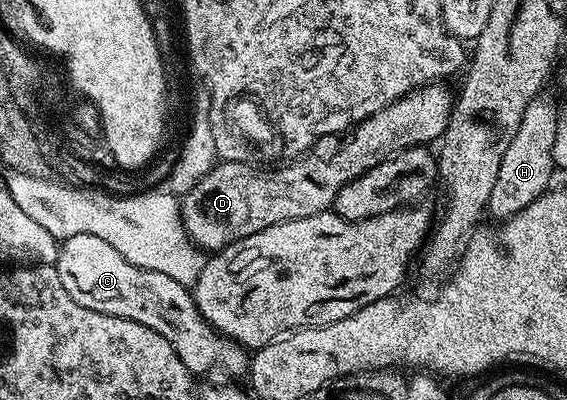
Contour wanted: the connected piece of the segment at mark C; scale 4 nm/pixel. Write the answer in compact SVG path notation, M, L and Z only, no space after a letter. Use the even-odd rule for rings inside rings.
M73 234L73 238L69 238L62 245L61 256L64 261L67 259L71 263L60 263L58 269L61 286L65 286L65 290L69 290L69 298L73 298L73 302L77 302L89 310L97 310L106 316L141 322L141 326L149 326L149 330L157 330L157 334L161 334L161 338L165 338L165 342L174 346L181 362L185 362L185 366L193 374L207 372L214 364L221 371L228 372L231 375L228 377L231 378L239 378L235 376L241 375L242 372L244 375L248 371L248 349L227 336L220 336L208 324L207 319L197 310L192 289L188 285L169 278L169 274L157 274L157 270L145 270L133 266L133 262L125 262L125 258L121 258L121 254L117 254L117 250L113 250L113 246L109 246L109 242L105 242L105 238L97 238L93 234Z

